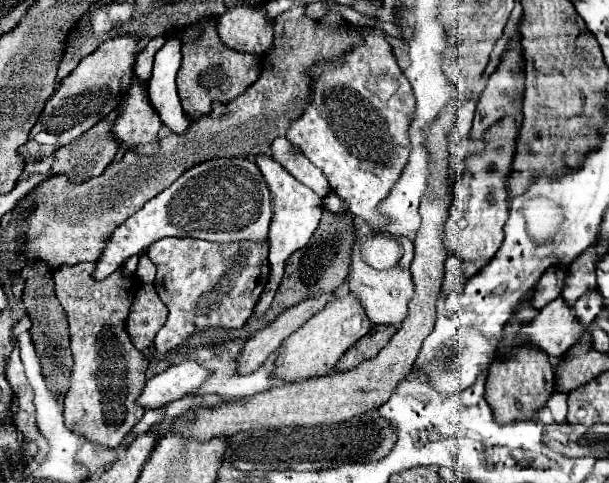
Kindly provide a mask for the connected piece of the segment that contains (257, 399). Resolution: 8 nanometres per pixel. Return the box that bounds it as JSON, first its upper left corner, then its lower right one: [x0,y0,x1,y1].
[151,106,455,442]

